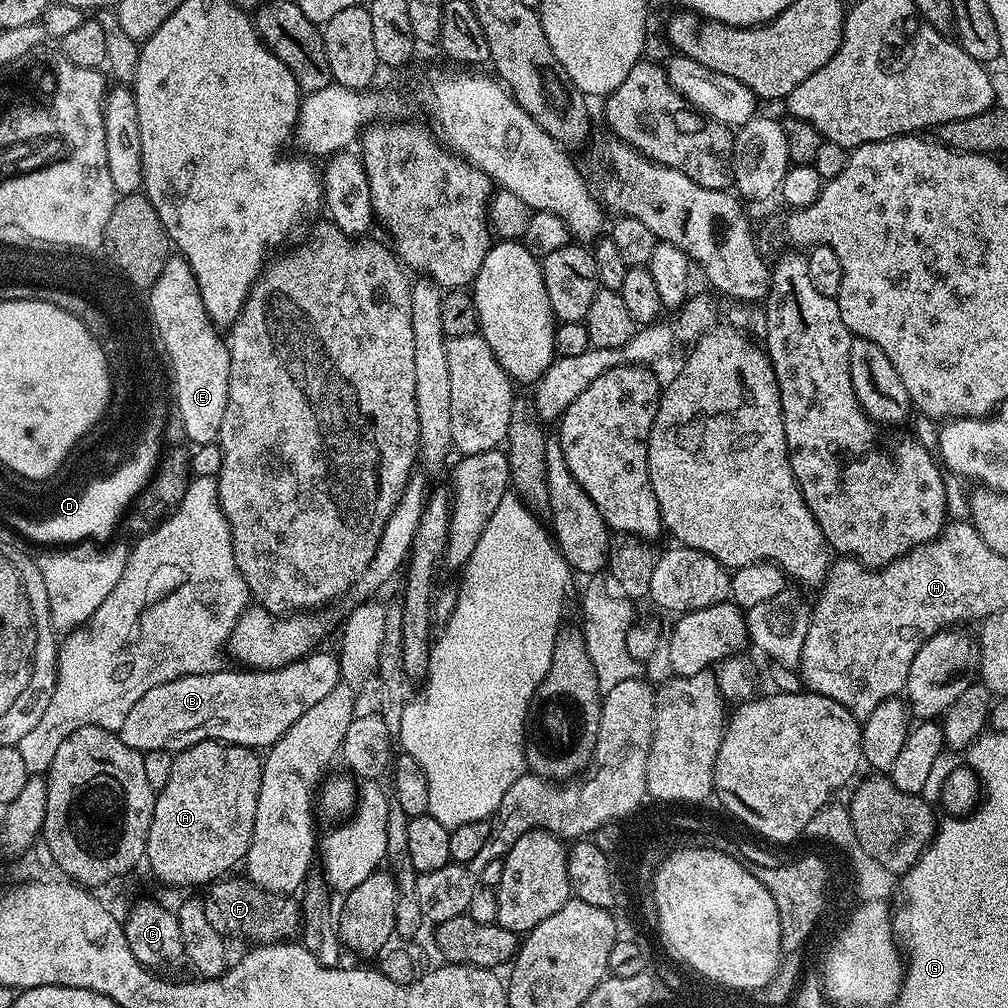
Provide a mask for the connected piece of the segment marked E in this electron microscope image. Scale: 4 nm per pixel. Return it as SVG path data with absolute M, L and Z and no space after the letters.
M169 258L166 266L162 270L162 274L152 283L150 291L147 293L146 299L151 308L151 323L154 325L155 331L158 333L160 339L163 341L163 349L166 353L167 359L170 361L170 388L174 393L176 391L176 408L174 404L174 412L180 415L180 424L184 427L184 432L193 440L193 445L199 446L201 444L213 443L219 437L220 427L222 426L222 414L226 414L226 402L228 401L228 383L230 382L230 354L228 353L228 345L225 337L218 331L212 319L208 316L206 306L202 302L202 294L198 290L198 282L194 278L194 274L190 270L190 266L182 258Z

